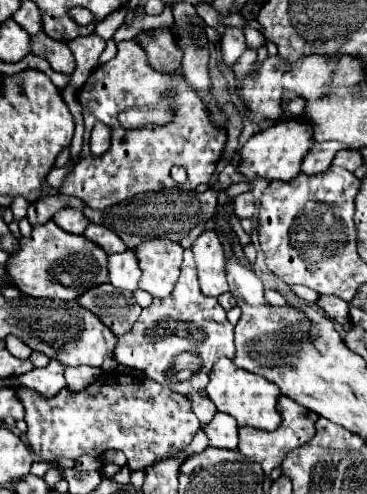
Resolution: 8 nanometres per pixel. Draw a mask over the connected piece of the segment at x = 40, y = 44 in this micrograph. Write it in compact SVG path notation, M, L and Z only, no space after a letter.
M44 33L32 35L32 53L44 57L54 71L74 73L74 69L76 69L76 61L70 55L70 49L66 47L66 43L62 43L62 41L58 43L56 39L50 39Z

